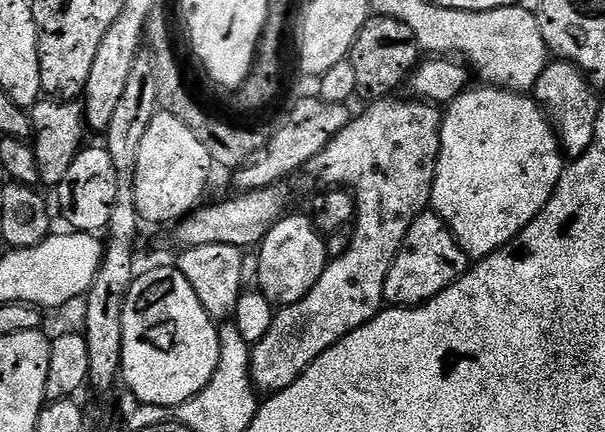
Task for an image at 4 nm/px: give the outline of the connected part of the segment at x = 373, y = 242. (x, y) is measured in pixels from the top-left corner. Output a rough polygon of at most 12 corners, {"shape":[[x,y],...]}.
{"shape":[[372,101],[306,165],[355,195],[355,261],[323,309],[276,312],[251,349],[289,387],[384,308],[389,267],[431,204],[443,113]]}

